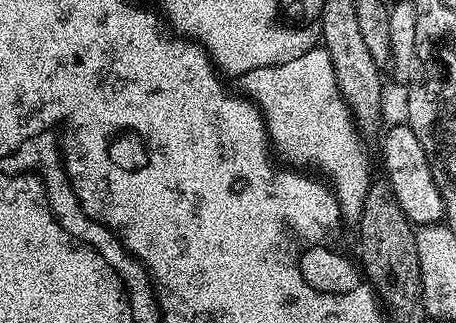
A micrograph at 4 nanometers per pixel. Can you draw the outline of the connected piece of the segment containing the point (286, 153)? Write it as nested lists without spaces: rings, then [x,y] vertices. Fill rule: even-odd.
[[[326,50],[303,52],[296,60],[287,60],[287,64],[251,68],[251,72],[236,75],[235,82],[244,97],[261,107],[269,141],[280,161],[324,176],[337,195],[342,219],[346,223],[360,223],[371,181],[369,154],[355,115],[341,94],[331,56]]]

